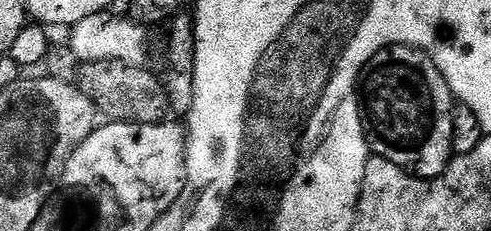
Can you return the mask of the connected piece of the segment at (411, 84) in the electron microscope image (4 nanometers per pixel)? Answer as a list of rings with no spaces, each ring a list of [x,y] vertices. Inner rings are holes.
[[[393,45],[389,49],[380,49],[365,64],[365,94],[360,100],[363,102],[361,122],[365,128],[370,154],[394,162],[415,177],[428,179],[443,175],[455,156],[452,147],[455,98],[451,87],[447,87],[447,79],[443,79],[439,67],[435,67],[428,53],[424,53],[422,49],[412,49],[410,45]]]

